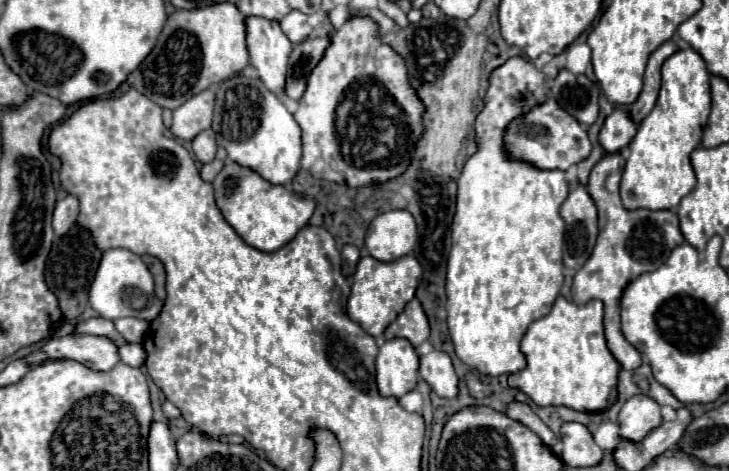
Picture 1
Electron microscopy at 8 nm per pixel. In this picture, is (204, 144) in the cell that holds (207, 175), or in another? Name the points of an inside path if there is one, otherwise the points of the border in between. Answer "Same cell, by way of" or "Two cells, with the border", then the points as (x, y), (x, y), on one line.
Two cells, with the border (200, 165), (211, 163), (218, 156)

